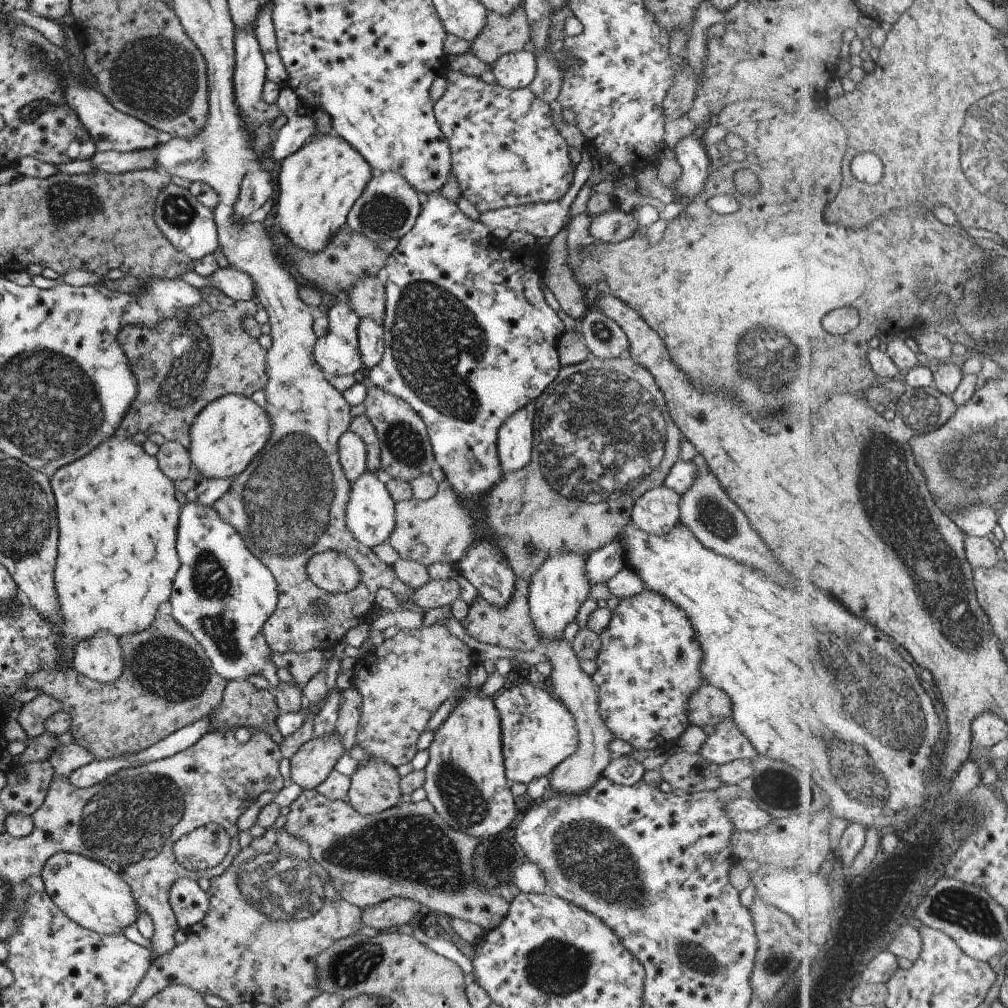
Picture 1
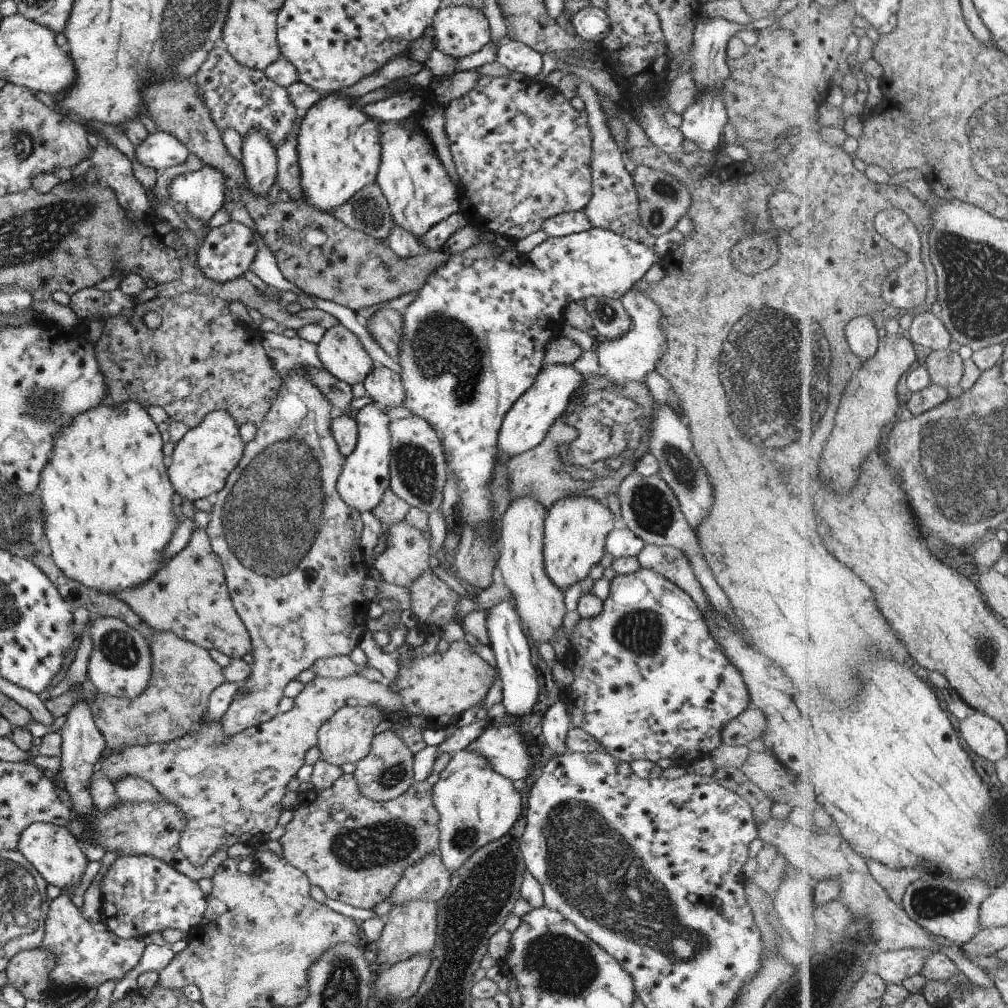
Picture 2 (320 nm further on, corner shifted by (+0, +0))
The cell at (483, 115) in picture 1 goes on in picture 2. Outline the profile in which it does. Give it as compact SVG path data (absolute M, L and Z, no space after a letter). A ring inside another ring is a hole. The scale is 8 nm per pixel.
M483 75L477 81L477 84L469 89L469 92L459 98L451 99L446 106L443 106L443 113L444 132L460 184L457 212L466 219L469 226L473 227L475 231L493 232L497 236L503 236L516 242L540 230L543 221L546 221L549 217L561 213L581 211L587 204L591 196L590 158L592 141L591 131L587 124L588 116L584 110L573 109L569 101L563 97L563 94L557 88L535 79L526 83L509 77L487 77Z

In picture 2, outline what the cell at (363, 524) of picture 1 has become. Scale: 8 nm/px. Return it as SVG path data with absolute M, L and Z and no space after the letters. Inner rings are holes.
M367 403L354 414L356 420L356 443L353 450L344 457L342 469L337 477L334 490L347 507L356 511L371 510L388 488L390 434L387 416L376 403Z

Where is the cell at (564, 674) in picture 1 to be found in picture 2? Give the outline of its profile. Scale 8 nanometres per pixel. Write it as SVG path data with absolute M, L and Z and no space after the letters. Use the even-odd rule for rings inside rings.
M523 495L521 498L517 497L510 501L500 518L498 557L495 568L496 578L503 582L513 594L521 628L539 643L549 643L562 624L562 618L566 613L562 590L546 577L544 571L542 540L545 517L542 504L531 495Z

